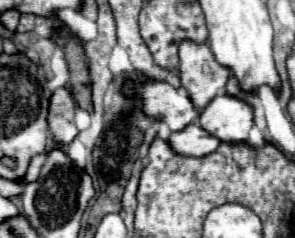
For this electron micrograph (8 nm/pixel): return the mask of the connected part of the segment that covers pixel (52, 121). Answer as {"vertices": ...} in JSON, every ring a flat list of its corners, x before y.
{"vertices":[[57,88,53,92,51,106,49,106,49,128,59,146,69,144,77,136,77,126,73,122,75,108,77,108,77,102,69,88]]}

